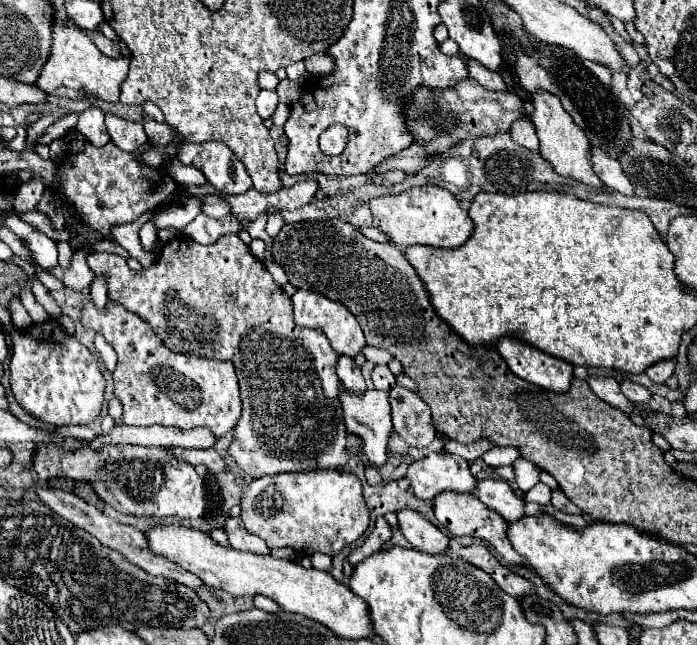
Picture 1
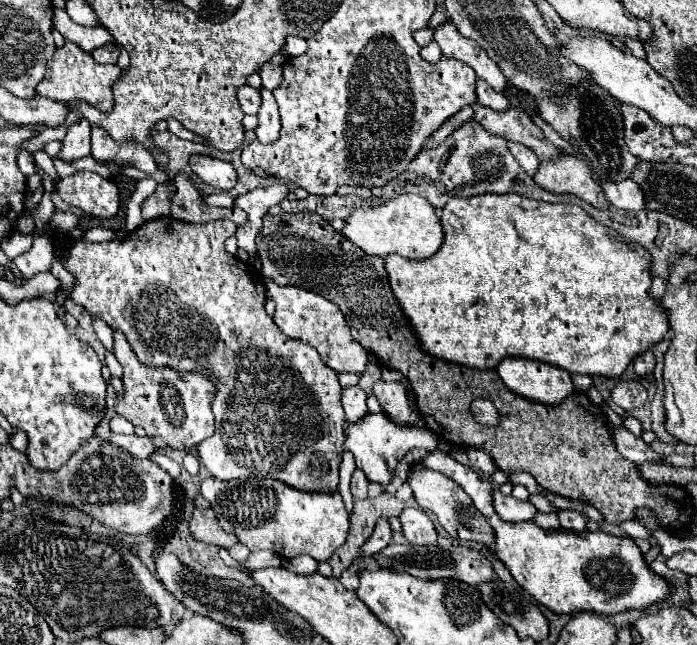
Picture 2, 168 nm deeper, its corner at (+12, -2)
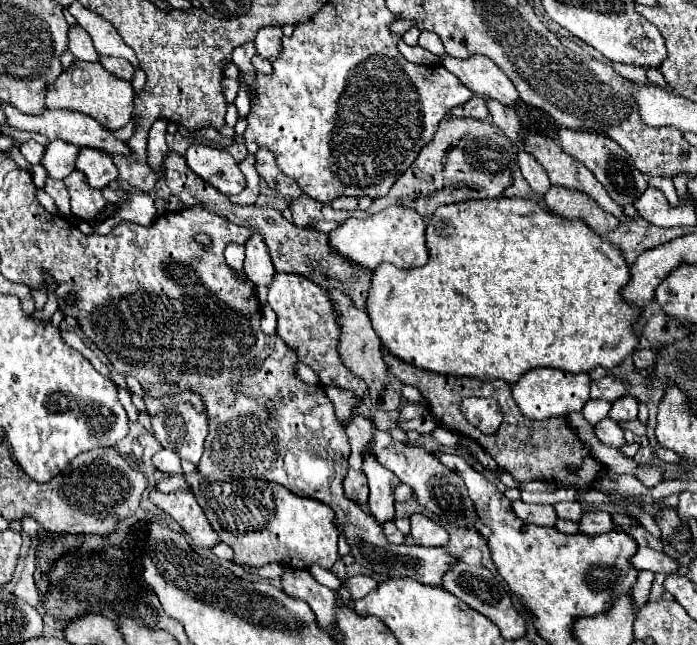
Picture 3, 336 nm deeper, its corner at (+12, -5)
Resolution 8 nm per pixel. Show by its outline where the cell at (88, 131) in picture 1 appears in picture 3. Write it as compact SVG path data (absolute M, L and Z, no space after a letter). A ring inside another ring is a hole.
M50 142L46 146L44 152L44 168L48 172L50 178L56 180L64 180L74 168L76 168L76 154L80 150L76 150L76 146L72 146L70 142Z

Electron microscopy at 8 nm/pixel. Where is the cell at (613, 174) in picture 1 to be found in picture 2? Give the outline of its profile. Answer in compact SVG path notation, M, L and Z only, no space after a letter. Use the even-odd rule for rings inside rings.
M632 179L618 181L618 183L602 181L602 189L604 189L608 201L618 209L624 209L624 211L646 209L646 197L644 197L642 189Z

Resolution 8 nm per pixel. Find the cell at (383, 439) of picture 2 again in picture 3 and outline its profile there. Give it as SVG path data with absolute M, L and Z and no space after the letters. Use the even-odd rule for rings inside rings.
M372 450L368 454L364 454L362 470L364 470L364 474L368 478L368 486L370 486L368 506L372 510L372 516L380 524L390 522L394 518L394 488L400 480L396 478L396 474L392 474L384 466L380 466L380 462L376 462L376 456L372 454Z

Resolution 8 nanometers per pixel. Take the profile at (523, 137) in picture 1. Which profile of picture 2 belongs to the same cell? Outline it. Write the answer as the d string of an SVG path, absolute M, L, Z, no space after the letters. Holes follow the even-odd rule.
M508 141L508 149L514 155L514 159L520 163L520 167L530 177L534 177L534 173L538 171L538 165L540 165L540 161L536 159L536 153L528 151L528 147L520 147L520 143L512 143L512 141Z

